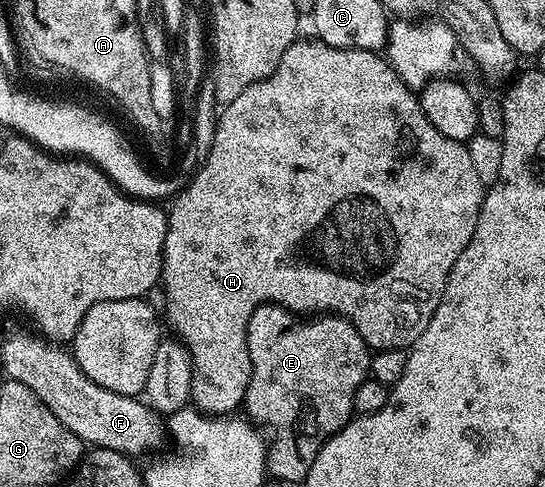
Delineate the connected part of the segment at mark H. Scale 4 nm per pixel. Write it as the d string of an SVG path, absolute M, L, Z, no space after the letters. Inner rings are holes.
M310 37L310 39L298 38L297 42L289 46L287 53L283 53L283 57L279 57L279 65L275 65L275 69L270 75L263 81L255 81L255 85L247 85L247 89L243 89L243 93L239 93L239 97L235 97L235 101L226 103L220 108L215 120L210 149L195 172L197 172L197 176L186 185L185 191L178 190L176 192L175 198L172 200L172 202L174 201L173 208L168 208L167 211L169 220L167 221L167 237L163 241L160 286L165 287L164 322L166 324L169 322L173 326L172 334L185 344L185 348L189 350L189 356L193 362L192 406L207 415L228 415L236 412L242 406L251 375L251 357L245 340L247 337L247 321L251 321L251 313L255 313L255 309L265 303L278 303L281 307L285 307L294 313L332 313L341 315L347 321L351 321L351 325L355 325L355 329L359 329L363 341L374 352L400 351L412 347L415 340L423 333L423 329L427 329L427 321L431 321L431 317L443 297L451 269L455 265L455 261L459 261L459 253L463 253L463 249L467 249L467 241L471 241L471 237L475 233L475 225L479 221L479 213L487 190L486 184L479 181L479 173L475 173L475 165L471 162L471 153L468 146L459 141L451 141L451 137L443 137L443 133L439 133L439 129L435 129L435 125L431 125L431 121L427 121L427 117L421 108L420 98L415 94L414 88L407 86L397 76L395 69L390 66L386 58L383 58L375 51L332 47L322 43L316 37Z

